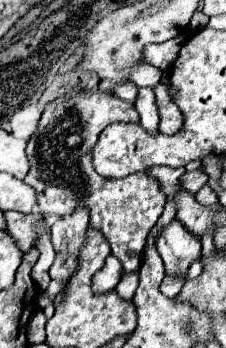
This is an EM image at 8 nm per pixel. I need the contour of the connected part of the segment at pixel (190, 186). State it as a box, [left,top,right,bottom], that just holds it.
[182,167,208,193]

